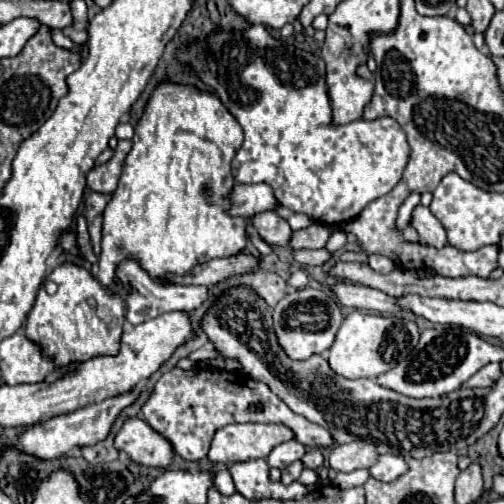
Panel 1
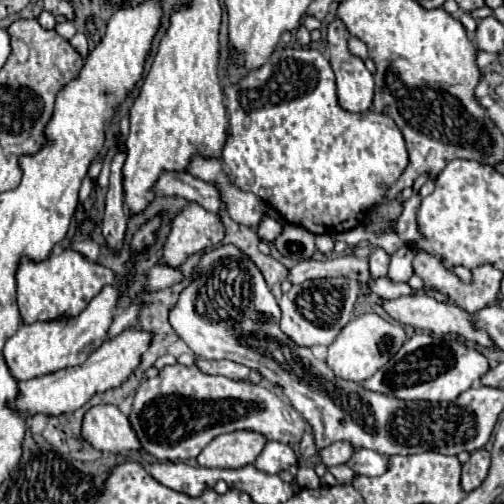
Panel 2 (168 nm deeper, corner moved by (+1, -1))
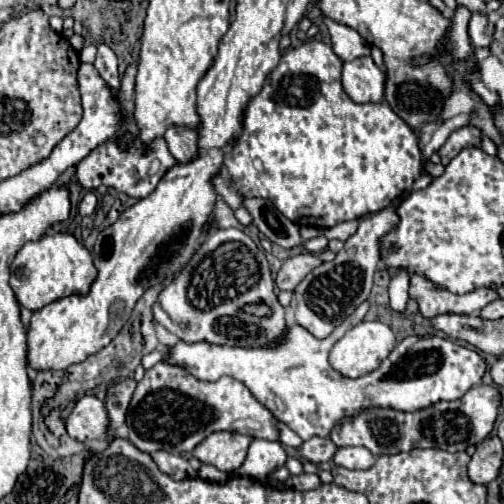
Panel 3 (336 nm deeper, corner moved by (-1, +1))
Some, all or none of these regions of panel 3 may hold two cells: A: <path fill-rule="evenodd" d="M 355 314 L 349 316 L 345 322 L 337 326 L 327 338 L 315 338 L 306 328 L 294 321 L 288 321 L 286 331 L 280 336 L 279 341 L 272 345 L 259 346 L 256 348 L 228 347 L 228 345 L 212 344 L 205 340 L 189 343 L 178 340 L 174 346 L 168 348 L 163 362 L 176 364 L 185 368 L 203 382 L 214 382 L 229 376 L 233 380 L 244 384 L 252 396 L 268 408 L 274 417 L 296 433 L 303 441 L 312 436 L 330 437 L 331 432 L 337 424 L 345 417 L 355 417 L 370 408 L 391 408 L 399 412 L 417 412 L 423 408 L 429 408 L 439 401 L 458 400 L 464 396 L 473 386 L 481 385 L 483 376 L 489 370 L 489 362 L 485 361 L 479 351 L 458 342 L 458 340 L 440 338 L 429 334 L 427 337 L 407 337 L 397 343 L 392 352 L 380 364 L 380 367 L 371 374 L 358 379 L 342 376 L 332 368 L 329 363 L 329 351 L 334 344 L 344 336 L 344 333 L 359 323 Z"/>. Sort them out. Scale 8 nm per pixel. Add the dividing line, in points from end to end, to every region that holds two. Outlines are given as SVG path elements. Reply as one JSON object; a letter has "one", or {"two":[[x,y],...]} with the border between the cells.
{"A":"one"}

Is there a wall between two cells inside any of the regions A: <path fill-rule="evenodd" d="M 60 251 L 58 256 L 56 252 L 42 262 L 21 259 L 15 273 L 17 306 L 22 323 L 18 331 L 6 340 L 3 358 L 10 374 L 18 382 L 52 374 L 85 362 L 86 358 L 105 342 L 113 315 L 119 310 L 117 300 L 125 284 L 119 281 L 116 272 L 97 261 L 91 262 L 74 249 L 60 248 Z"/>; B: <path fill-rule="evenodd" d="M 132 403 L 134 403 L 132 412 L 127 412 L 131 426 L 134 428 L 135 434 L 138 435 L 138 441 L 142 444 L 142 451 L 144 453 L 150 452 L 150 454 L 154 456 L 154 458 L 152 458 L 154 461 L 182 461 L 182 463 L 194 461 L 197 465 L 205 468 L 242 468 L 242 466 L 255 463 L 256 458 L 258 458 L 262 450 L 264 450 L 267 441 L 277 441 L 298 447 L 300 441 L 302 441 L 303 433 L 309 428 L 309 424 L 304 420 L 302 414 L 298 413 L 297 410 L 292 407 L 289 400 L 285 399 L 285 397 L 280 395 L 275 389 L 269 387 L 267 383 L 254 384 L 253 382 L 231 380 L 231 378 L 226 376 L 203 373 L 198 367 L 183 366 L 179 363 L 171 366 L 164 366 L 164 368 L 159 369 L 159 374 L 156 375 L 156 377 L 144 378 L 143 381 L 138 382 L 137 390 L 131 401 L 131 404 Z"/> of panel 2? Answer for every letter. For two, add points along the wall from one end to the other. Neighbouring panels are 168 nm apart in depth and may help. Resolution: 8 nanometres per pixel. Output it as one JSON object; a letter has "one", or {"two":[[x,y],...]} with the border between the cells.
{"A":{"two":[[119,281],[104,285],[81,312],[72,318],[22,322]]},"B":{"two":[[267,440],[260,433],[249,429],[236,429],[220,433],[194,460]]}}

